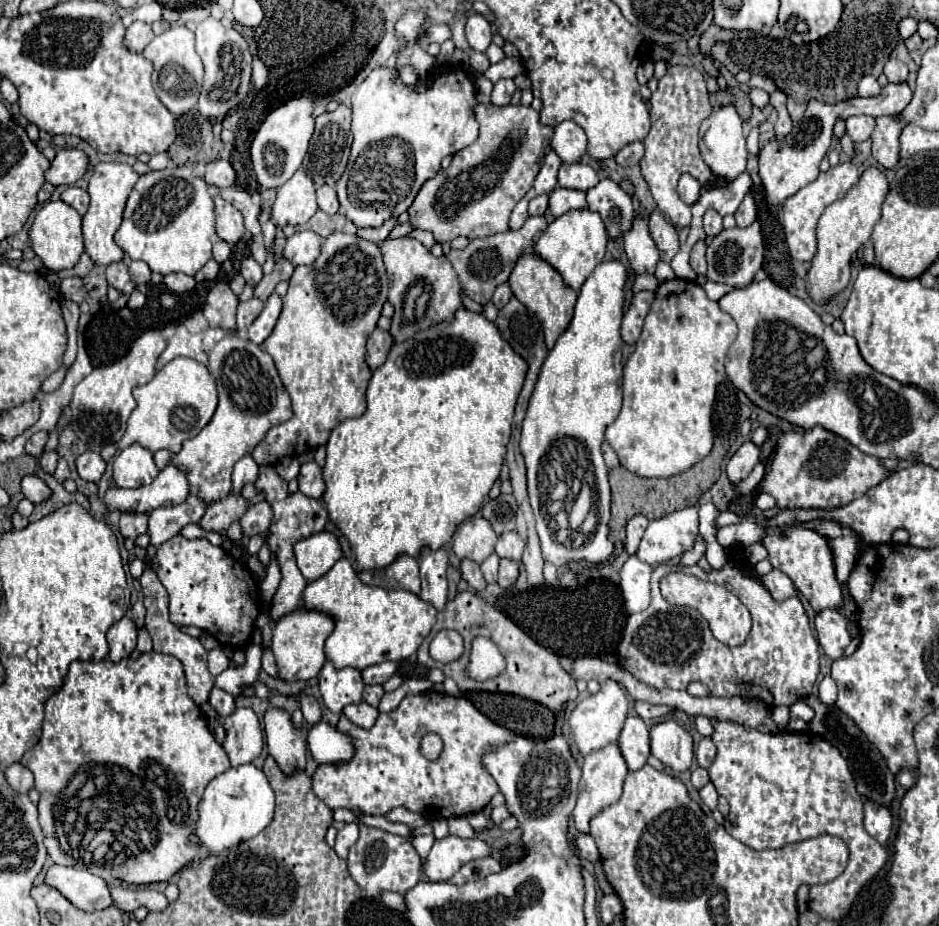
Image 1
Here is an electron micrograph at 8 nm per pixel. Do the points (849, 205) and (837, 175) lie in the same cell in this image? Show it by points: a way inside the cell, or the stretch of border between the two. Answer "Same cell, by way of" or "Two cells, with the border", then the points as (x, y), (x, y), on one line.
Two cells, with the border (811, 263), (817, 252), (816, 230), (820, 216), (830, 204), (843, 198), (846, 192), (858, 183), (861, 176), (860, 172)

